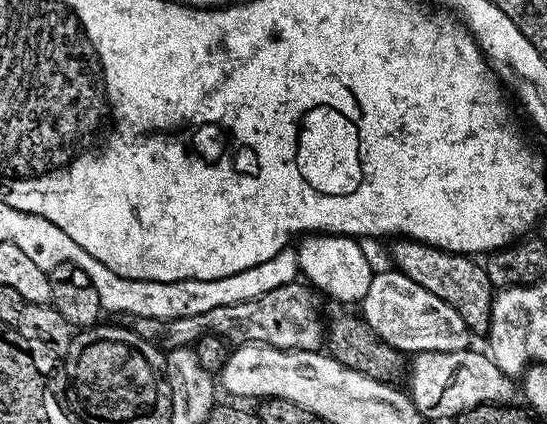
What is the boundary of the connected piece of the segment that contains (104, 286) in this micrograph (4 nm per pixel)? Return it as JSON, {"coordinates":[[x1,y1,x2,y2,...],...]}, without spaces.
{"coordinates":[[36,218,33,228,21,233,20,243,24,254,40,266,47,274,60,263,73,261,86,273,88,280,100,294,103,309,109,312,130,312,131,317,156,318,157,320,171,320,173,316,191,316,200,314,204,310,212,310,216,306,235,304,245,300,253,300,260,294,272,290,276,286,295,283,296,280,296,252,288,246,280,250,280,254,272,254,268,262,260,262,260,266,252,266,248,270,240,270,240,274,232,274,228,278,219,280,177,280,176,282,152,282,151,280,133,280,117,276,108,266,96,262,92,254,84,252,80,246,72,242,72,238,64,234,48,218]]}

